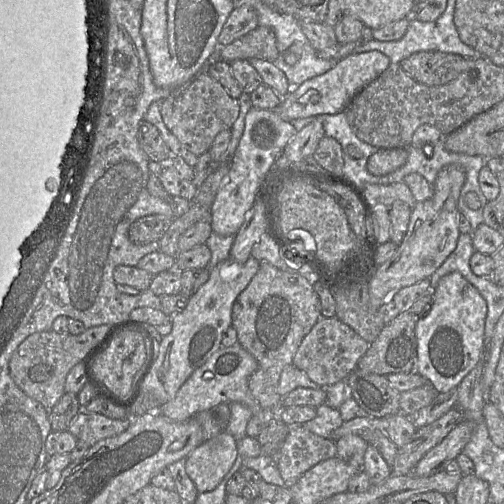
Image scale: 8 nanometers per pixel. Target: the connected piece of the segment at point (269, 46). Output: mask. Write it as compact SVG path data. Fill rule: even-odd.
M258 25L254 30L226 46L219 46L213 58L232 63L236 60L253 58L274 62L280 55L274 31Z

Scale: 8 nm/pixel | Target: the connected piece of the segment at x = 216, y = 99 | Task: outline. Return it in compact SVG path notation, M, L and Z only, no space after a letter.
M201 72L185 86L174 90L167 98L160 102L161 115L167 128L178 138L183 146L196 156L209 151L219 132L231 129L239 116L239 101L229 95L226 89L207 72Z

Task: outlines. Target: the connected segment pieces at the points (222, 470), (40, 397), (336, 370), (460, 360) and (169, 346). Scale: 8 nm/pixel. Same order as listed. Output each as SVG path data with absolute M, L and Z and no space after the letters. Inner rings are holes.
M228 432L204 441L186 458L185 469L199 493L214 490L238 455L237 441Z
M115 324L87 328L78 335L60 334L53 330L30 335L10 359L9 371L12 379L27 396L51 410L65 394L65 381L69 371L106 338Z
M321 317L303 338L293 364L304 371L320 387L327 387L347 377L357 368L359 360L367 352L370 343L337 317Z
M459 272L443 276L433 290L433 304L429 313L415 328L417 338L416 371L427 378L439 393L457 388L463 378L484 358L484 331L487 303L480 292Z
M252 256L244 263L231 258L219 262L211 268L209 279L189 297L185 309L171 316L172 330L160 340L156 360L141 389L151 393L159 407L173 399L190 375L222 347L222 334L232 326L233 304L258 272L260 264Z

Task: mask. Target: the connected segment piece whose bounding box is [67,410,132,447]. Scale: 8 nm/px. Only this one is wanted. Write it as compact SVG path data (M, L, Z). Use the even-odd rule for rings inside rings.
M81 410L72 420L67 430L78 440L91 447L100 440L124 432L129 427L131 419L129 412L128 417L125 419L111 419L101 414Z

